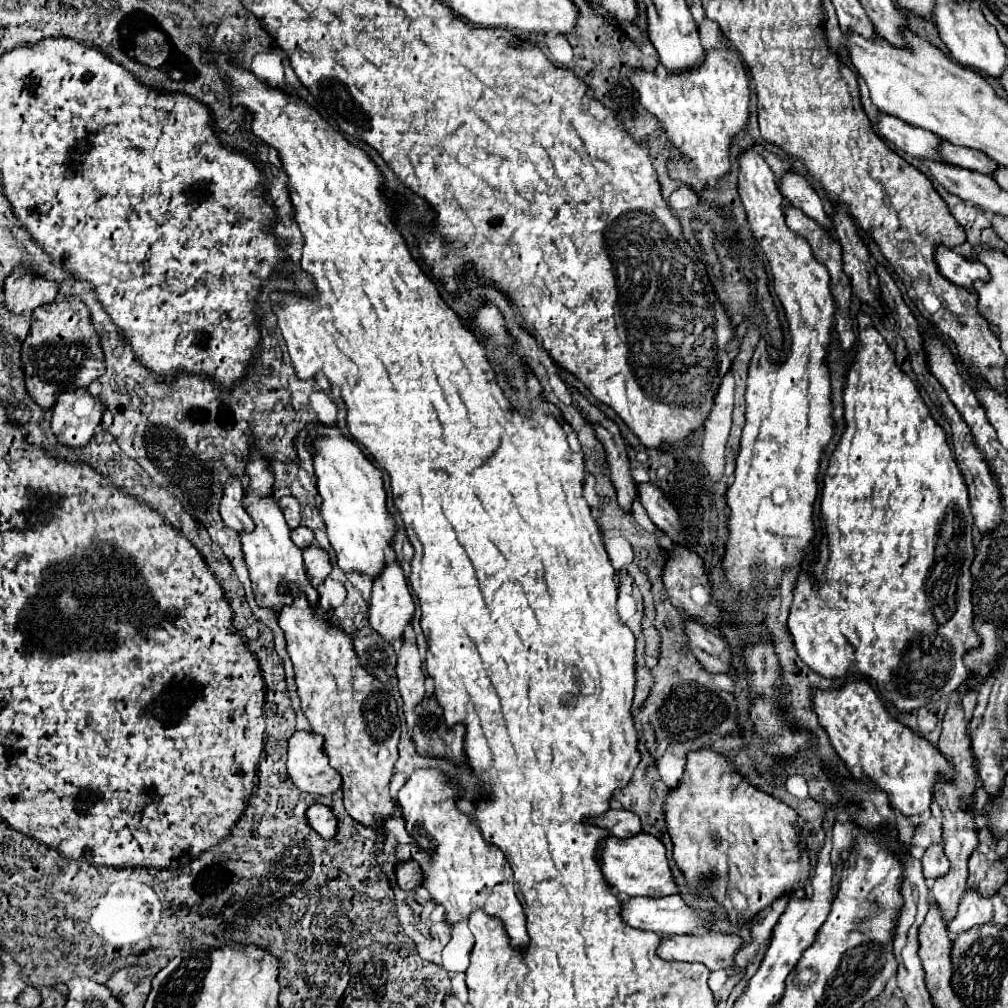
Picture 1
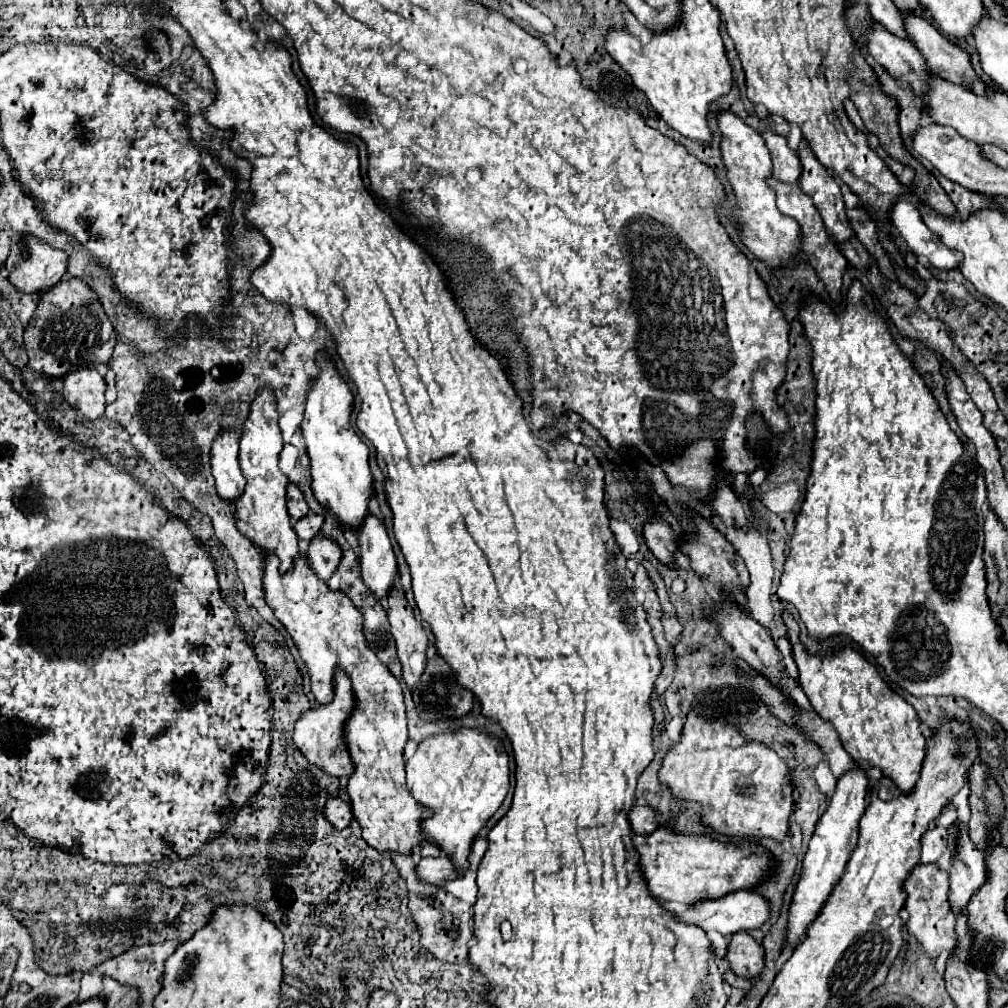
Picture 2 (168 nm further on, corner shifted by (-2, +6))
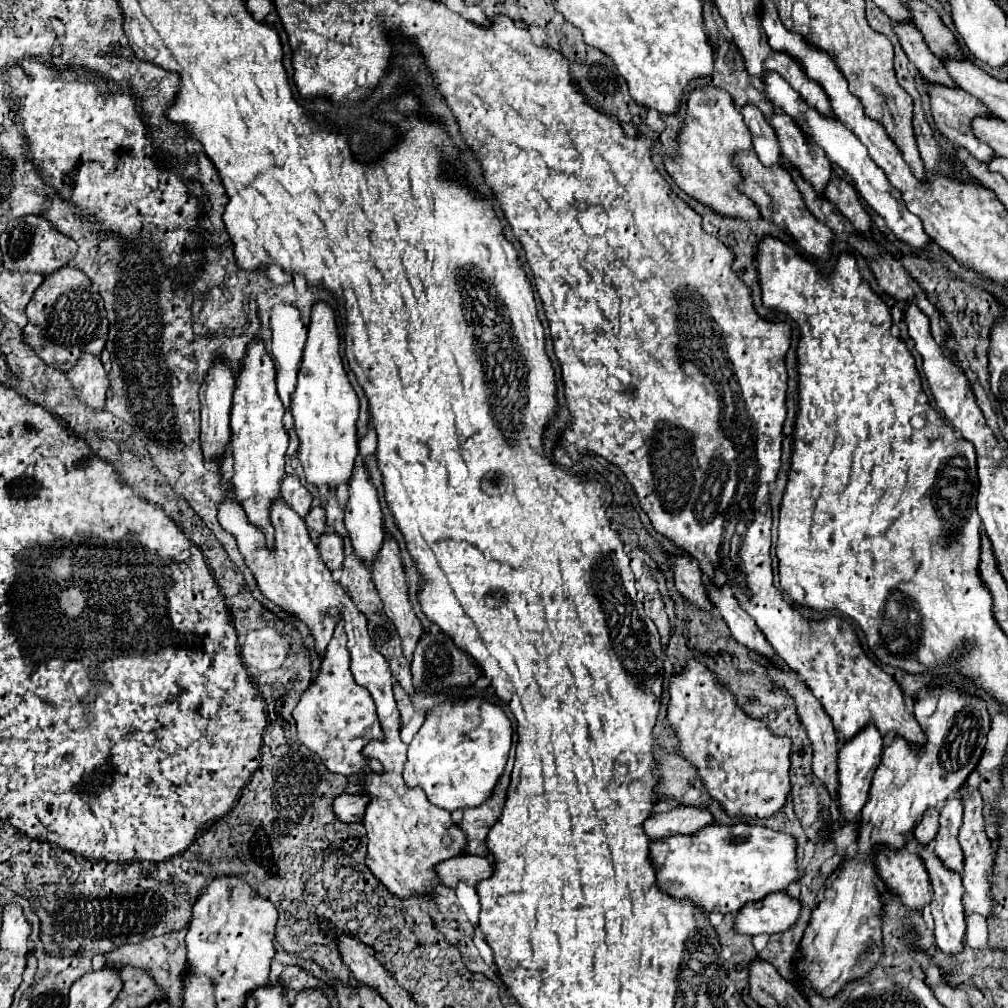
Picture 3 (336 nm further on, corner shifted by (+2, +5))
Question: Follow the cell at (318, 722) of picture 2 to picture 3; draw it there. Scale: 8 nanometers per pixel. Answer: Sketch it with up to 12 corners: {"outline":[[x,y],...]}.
{"outline":[[342,620],[294,708],[330,772],[384,772],[362,756],[384,734],[350,672]]}

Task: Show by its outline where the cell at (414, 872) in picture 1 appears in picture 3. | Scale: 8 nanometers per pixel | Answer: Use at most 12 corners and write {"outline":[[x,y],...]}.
{"outline":[[458,856],[438,864],[448,888],[476,886],[494,864],[484,856]]}

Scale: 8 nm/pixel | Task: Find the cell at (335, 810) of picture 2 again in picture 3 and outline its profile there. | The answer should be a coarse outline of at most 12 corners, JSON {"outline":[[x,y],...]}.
{"outline":[[340,794],[334,812],[340,822],[362,822],[370,798]]}

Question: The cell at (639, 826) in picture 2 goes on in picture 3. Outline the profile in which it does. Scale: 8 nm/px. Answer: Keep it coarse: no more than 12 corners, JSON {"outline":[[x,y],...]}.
{"outline":[[680,806],[652,814],[644,832],[652,840],[696,834],[714,824],[708,810]]}

